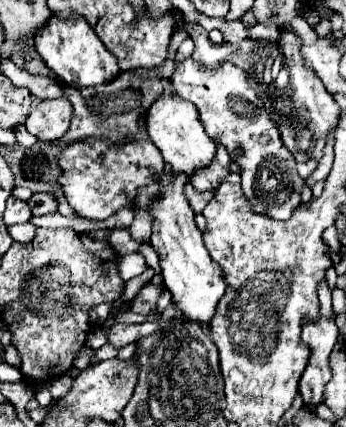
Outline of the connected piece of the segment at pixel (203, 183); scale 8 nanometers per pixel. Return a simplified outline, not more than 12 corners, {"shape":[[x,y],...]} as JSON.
{"shape":[[222,145],[214,163],[190,179],[198,193],[216,191],[230,175],[230,155]]}

